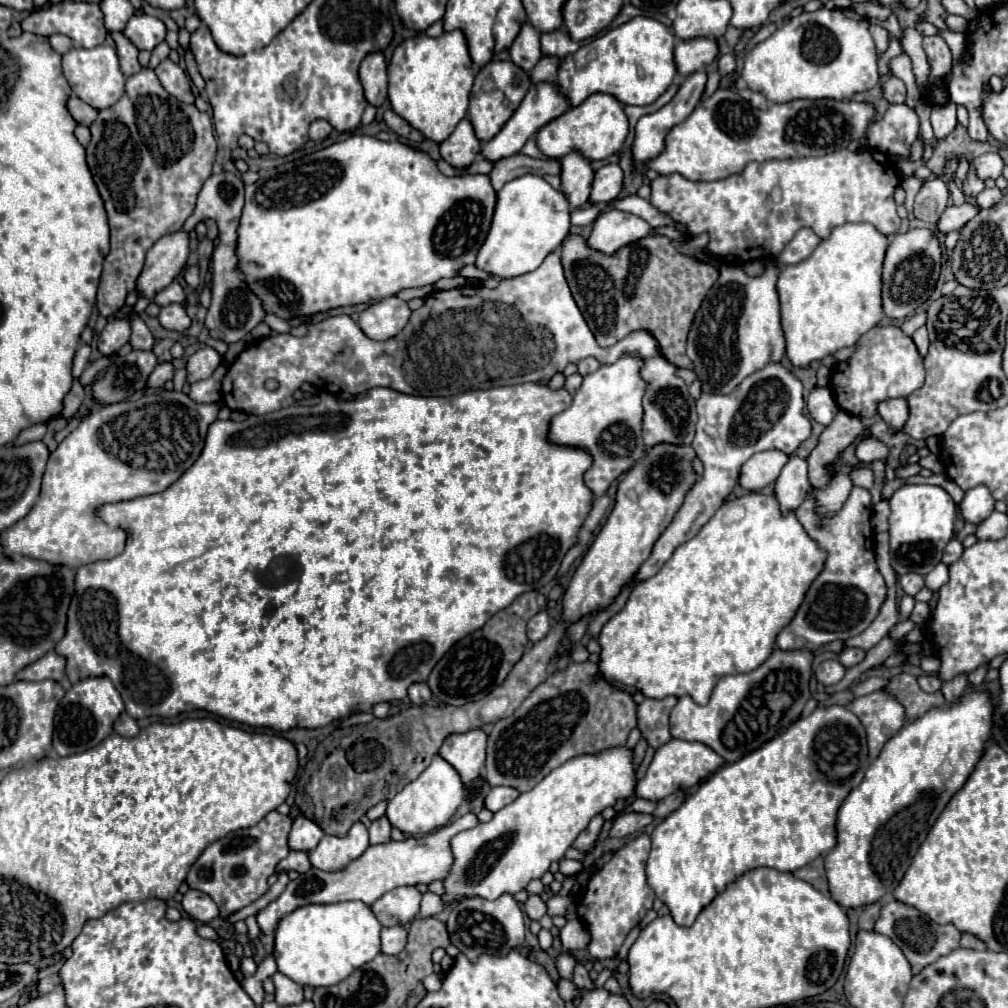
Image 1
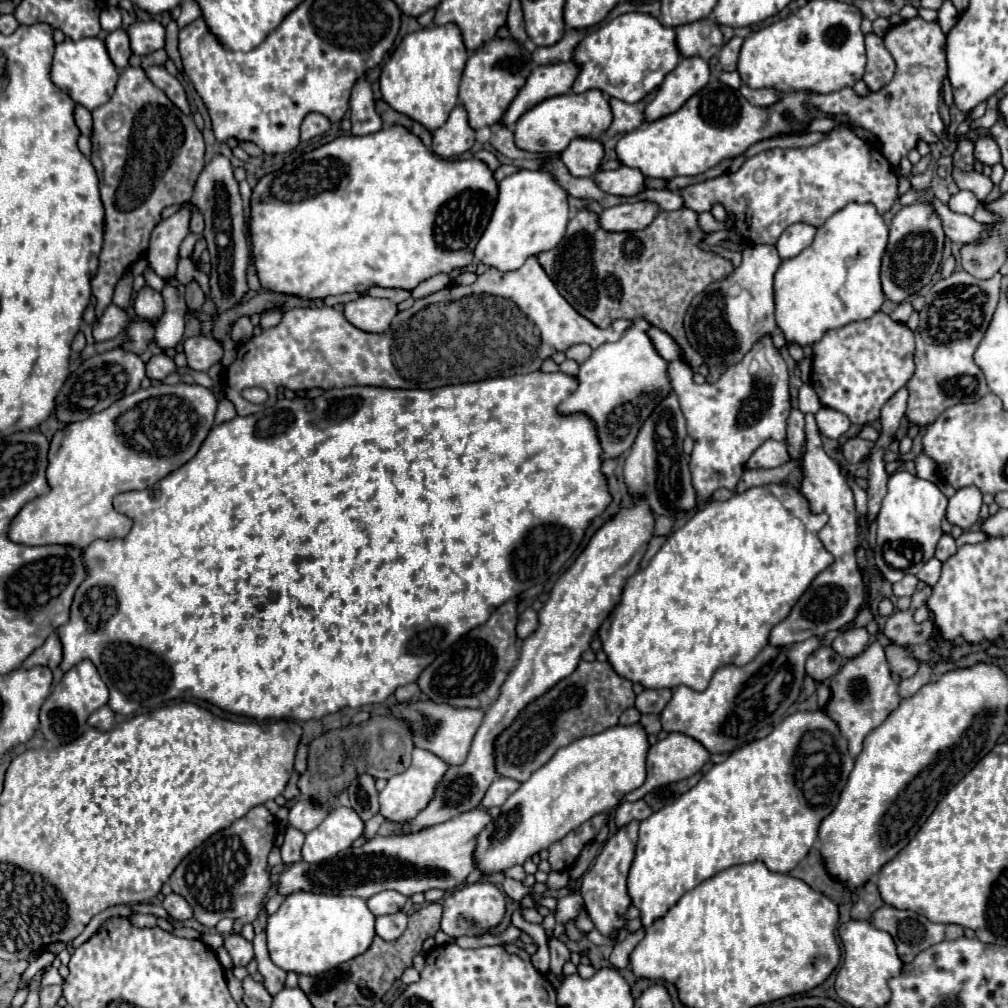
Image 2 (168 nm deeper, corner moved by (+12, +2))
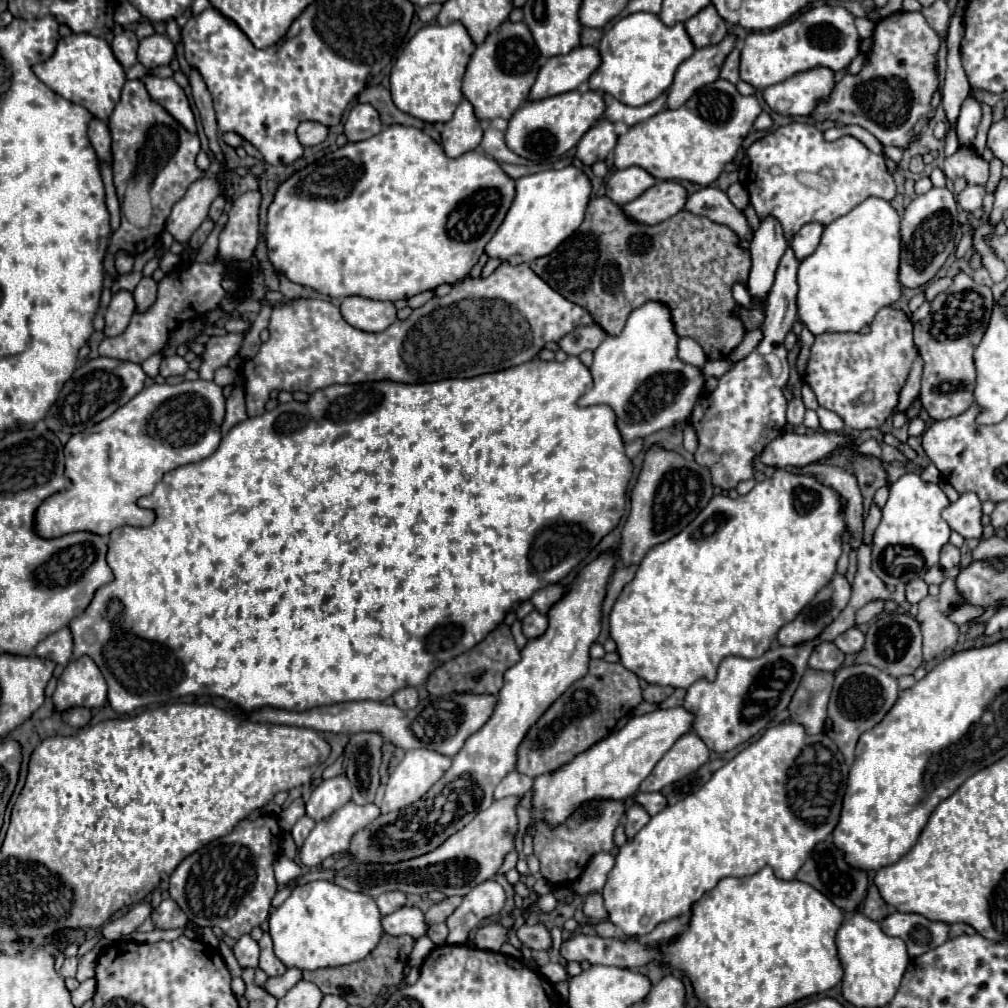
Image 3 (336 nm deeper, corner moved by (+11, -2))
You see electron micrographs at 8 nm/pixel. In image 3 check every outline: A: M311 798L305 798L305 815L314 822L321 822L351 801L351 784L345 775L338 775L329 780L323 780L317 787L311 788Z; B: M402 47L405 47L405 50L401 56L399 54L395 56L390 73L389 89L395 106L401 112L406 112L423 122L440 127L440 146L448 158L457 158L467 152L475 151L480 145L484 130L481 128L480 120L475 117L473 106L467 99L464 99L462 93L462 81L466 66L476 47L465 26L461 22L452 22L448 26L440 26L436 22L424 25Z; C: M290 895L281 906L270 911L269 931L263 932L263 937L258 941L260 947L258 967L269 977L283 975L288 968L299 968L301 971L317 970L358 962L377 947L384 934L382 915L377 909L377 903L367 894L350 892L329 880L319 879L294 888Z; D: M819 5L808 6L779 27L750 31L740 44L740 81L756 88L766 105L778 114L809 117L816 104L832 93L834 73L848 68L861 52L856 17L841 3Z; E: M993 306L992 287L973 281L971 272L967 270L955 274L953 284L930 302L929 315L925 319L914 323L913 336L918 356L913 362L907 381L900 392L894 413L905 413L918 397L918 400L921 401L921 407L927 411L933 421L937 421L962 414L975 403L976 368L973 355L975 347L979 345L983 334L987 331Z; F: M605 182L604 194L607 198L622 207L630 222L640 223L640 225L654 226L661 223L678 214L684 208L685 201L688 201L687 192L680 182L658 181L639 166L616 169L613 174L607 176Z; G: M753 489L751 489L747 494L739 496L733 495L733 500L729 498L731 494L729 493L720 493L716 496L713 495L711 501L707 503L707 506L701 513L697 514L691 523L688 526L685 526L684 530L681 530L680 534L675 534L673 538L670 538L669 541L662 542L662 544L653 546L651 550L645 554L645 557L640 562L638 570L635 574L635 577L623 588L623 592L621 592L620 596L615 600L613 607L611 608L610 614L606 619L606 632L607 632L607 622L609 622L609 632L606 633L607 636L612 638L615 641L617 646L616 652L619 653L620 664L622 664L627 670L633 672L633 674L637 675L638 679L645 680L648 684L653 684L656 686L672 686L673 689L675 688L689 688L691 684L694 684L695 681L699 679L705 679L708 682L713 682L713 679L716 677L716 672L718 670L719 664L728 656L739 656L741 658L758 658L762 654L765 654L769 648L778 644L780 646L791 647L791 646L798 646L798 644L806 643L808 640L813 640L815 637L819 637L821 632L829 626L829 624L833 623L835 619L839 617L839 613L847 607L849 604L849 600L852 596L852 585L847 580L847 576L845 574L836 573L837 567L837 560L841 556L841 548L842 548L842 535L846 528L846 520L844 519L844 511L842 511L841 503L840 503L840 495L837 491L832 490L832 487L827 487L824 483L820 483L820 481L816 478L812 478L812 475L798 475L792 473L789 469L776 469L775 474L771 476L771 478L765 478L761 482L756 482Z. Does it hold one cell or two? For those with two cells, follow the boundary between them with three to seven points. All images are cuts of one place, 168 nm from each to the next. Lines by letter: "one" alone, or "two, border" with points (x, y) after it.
A: one
B: two, border (463, 98), (456, 106), (453, 115), (440, 127)
C: two, border (269, 931), (268, 934), (271, 938), (273, 953), (287, 968)
D: two, border (834, 72), (828, 67), (815, 67), (794, 73), (782, 81), (765, 87), (761, 92)
E: two, border (919, 354), (923, 362), (923, 368), (920, 375), (918, 396)
F: two, border (658, 182), (639, 195), (621, 206)
G: two, border (835, 572), (794, 618), (778, 630), (775, 637), (776, 643)

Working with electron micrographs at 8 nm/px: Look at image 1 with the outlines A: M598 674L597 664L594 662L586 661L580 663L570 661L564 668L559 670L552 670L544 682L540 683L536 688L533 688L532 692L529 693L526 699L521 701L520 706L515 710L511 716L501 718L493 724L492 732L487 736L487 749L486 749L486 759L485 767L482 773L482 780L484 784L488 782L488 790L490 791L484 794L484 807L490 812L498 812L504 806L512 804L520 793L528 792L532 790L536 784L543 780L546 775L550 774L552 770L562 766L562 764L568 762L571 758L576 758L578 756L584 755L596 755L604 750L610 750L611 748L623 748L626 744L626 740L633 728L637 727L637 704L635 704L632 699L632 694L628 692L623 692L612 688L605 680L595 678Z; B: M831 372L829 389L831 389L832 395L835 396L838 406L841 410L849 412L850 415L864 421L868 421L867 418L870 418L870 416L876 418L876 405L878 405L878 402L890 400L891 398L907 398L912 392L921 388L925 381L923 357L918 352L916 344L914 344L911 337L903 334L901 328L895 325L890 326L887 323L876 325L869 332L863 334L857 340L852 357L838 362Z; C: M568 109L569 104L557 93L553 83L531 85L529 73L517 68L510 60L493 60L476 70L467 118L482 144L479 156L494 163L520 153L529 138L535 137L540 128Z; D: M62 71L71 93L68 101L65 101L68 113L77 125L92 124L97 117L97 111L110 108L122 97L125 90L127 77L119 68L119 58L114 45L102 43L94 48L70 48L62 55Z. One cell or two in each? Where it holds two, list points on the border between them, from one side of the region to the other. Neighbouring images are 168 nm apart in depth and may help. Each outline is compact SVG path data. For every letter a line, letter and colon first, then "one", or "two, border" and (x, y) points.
A: two, border (488, 788), (491, 786), (508, 785), (521, 792)
B: one
C: two, border (531, 85), (503, 126), (489, 140), (482, 144)
D: two, border (72, 94), (77, 95), (96, 111)

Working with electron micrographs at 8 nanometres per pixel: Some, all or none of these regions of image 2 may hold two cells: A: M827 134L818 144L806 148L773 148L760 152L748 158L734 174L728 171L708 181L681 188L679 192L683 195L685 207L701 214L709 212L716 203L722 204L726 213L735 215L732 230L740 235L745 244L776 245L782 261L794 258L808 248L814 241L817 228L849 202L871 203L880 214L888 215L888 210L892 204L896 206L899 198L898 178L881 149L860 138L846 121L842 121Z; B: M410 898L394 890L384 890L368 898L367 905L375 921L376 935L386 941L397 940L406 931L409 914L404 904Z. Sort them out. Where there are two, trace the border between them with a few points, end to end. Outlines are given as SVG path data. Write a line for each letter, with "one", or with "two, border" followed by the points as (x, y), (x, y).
A: two, border (816, 228), (807, 222), (797, 221), (792, 223), (779, 236), (775, 244)
B: two, border (404, 910), (385, 913), (376, 917)

